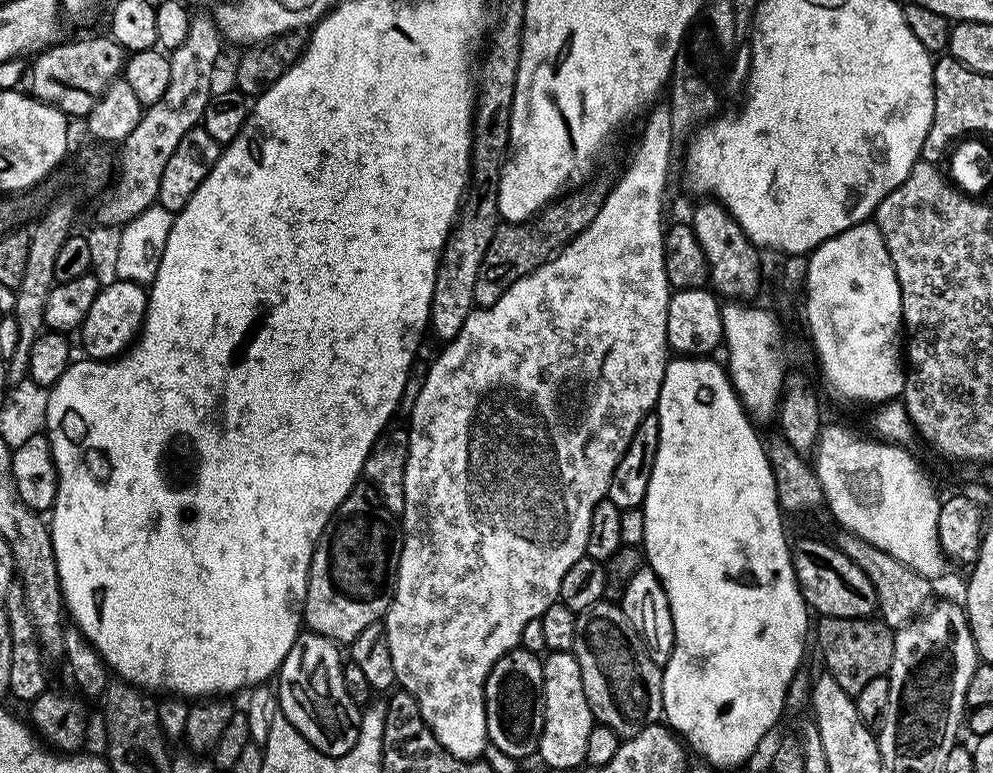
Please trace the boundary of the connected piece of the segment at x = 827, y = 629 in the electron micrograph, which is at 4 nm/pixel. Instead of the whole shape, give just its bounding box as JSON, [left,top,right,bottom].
[814,616,896,698]

